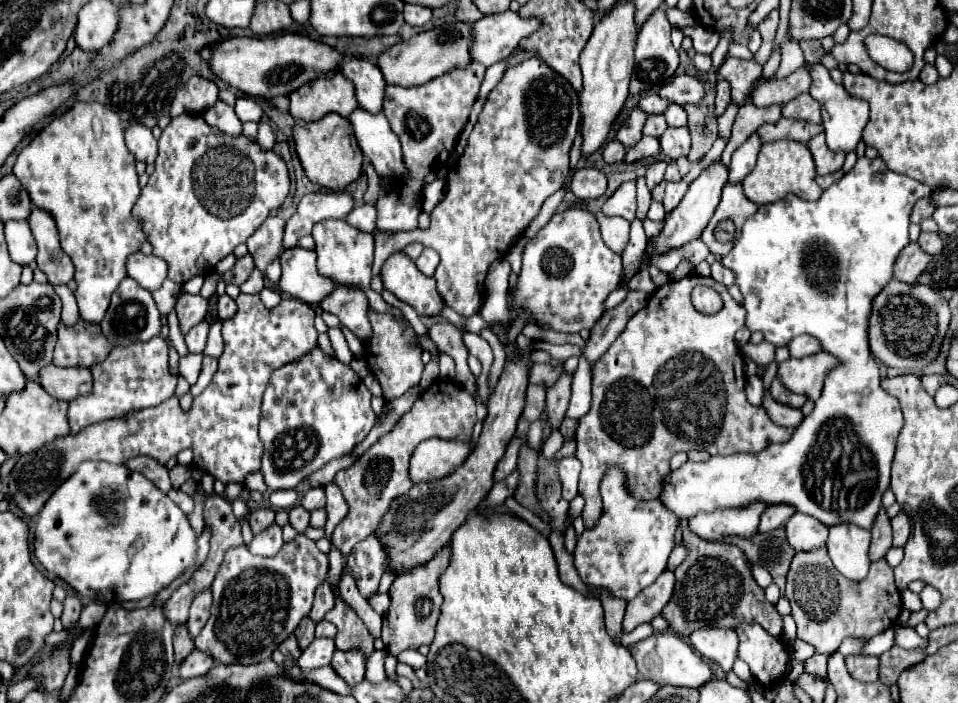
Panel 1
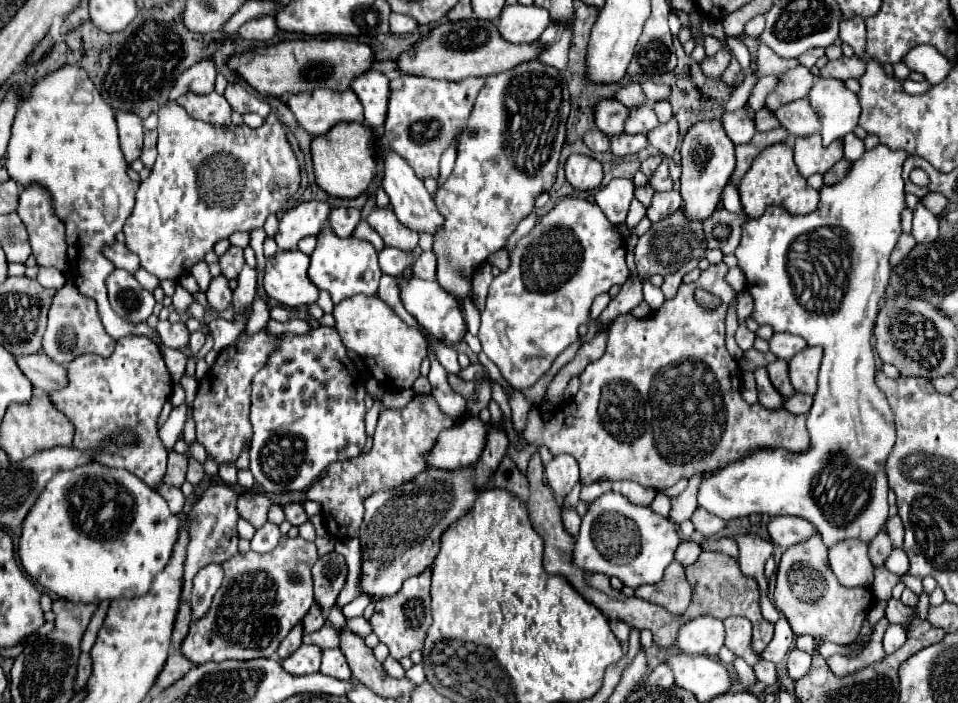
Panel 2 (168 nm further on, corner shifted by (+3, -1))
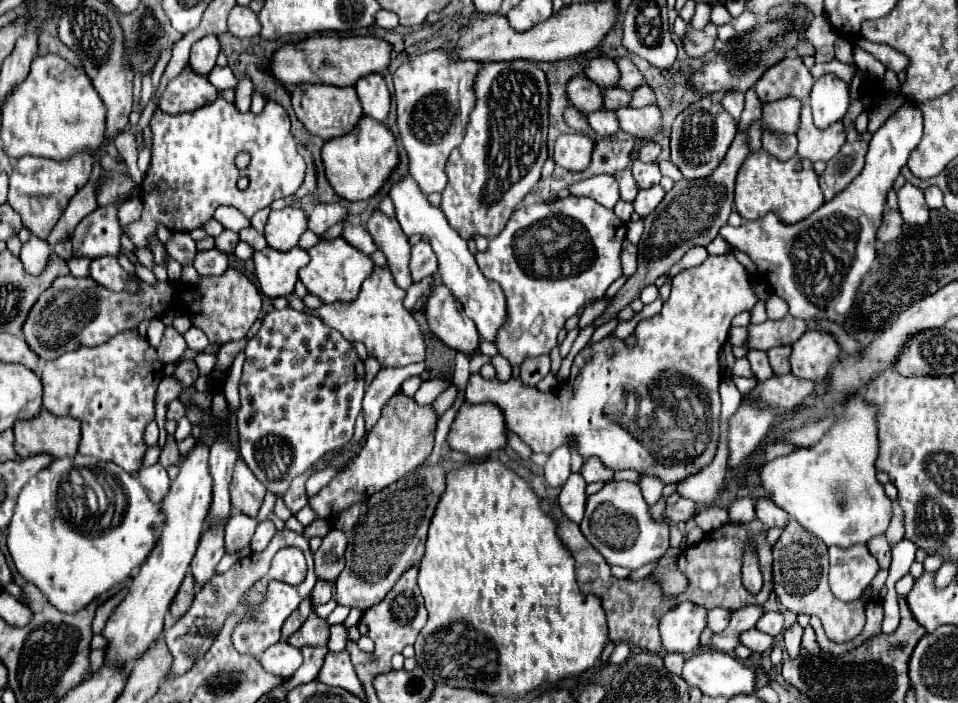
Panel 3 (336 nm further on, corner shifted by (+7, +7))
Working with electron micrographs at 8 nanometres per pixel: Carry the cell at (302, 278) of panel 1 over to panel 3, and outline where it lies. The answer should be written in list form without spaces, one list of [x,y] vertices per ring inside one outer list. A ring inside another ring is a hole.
[[[265,247],[261,251],[253,251],[255,275],[259,281],[259,289],[267,297],[285,297],[293,293],[297,271],[309,263],[309,255],[301,247],[293,247],[287,253]]]

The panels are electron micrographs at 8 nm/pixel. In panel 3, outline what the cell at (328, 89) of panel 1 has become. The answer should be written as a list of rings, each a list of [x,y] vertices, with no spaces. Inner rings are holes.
[[[305,83],[305,85],[295,87],[295,91],[291,93],[291,103],[293,103],[297,119],[305,125],[305,129],[311,135],[321,137],[323,141],[347,135],[349,131],[353,131],[353,127],[363,117],[363,109],[361,109],[361,103],[357,99],[355,87],[335,87],[335,85]]]

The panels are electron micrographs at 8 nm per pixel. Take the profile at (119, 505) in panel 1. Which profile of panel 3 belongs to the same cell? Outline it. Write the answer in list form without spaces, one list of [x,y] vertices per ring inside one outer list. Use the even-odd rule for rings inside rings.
[[[61,457],[21,489],[13,519],[7,527],[7,549],[25,581],[33,583],[53,607],[73,613],[87,607],[113,585],[125,581],[155,547],[163,523],[159,505],[149,501],[135,475],[93,457]]]

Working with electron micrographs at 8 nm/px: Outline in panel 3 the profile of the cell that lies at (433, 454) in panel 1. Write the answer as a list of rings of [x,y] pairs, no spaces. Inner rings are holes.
[[[463,403],[449,435],[449,449],[467,453],[469,457],[487,457],[507,447],[503,411],[493,403]]]

